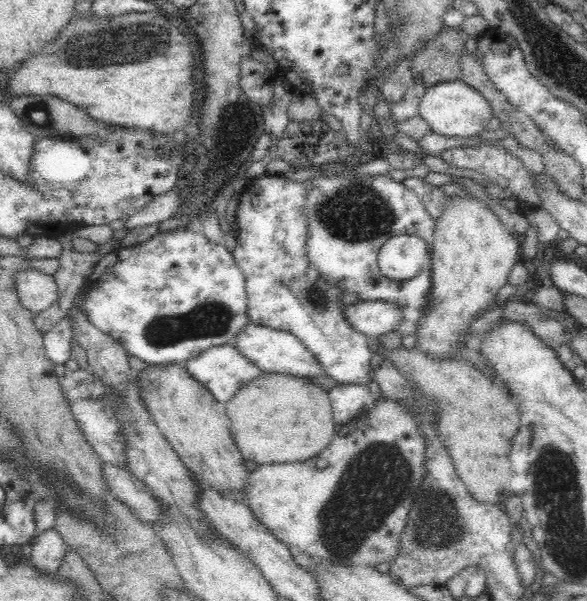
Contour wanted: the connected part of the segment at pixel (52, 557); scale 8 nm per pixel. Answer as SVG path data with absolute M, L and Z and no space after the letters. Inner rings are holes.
M54 528L39 531L32 542L29 562L39 571L55 573L62 564L68 551L68 545L61 534Z

